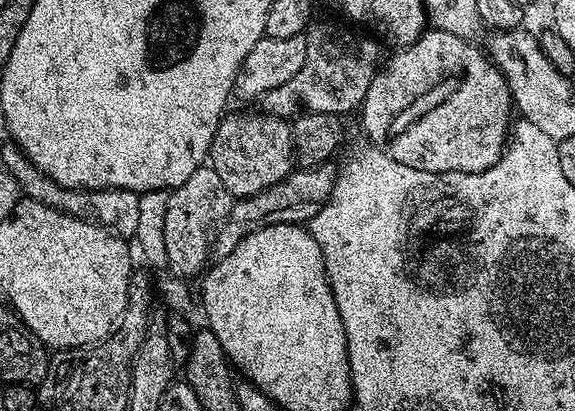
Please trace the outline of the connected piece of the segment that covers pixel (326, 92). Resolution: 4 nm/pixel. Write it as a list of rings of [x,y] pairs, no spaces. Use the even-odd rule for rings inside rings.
[[[316,23],[304,32],[307,58],[299,73],[295,73],[291,81],[279,85],[279,89],[271,89],[271,93],[261,96],[259,107],[264,114],[278,115],[286,121],[306,111],[345,117],[348,111],[356,112],[367,97],[367,89],[371,89],[371,81],[379,70],[378,40],[368,34],[356,35],[333,23]]]

